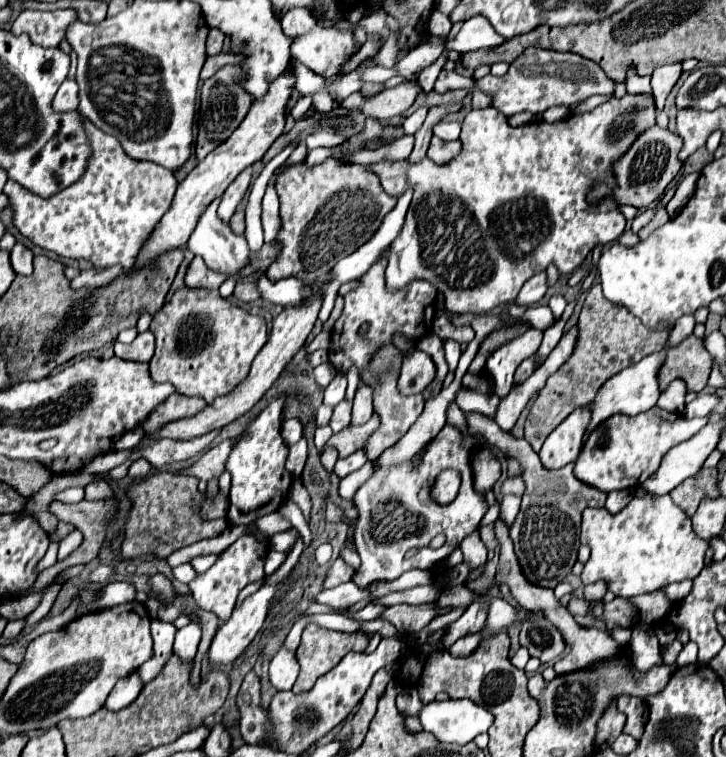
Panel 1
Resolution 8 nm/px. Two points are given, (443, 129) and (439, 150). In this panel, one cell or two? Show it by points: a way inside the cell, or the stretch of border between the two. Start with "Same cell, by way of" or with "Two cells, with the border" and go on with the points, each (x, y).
Two cells, with the border (434, 137), (440, 138), (442, 139), (442, 141), (447, 142), (458, 141)

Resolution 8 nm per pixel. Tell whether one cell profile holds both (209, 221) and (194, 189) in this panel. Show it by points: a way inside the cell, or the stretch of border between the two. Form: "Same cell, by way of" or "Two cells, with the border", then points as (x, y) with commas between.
Two cells, with the border (185, 248), (199, 216), (202, 215), (206, 207), (214, 199), (221, 197)

